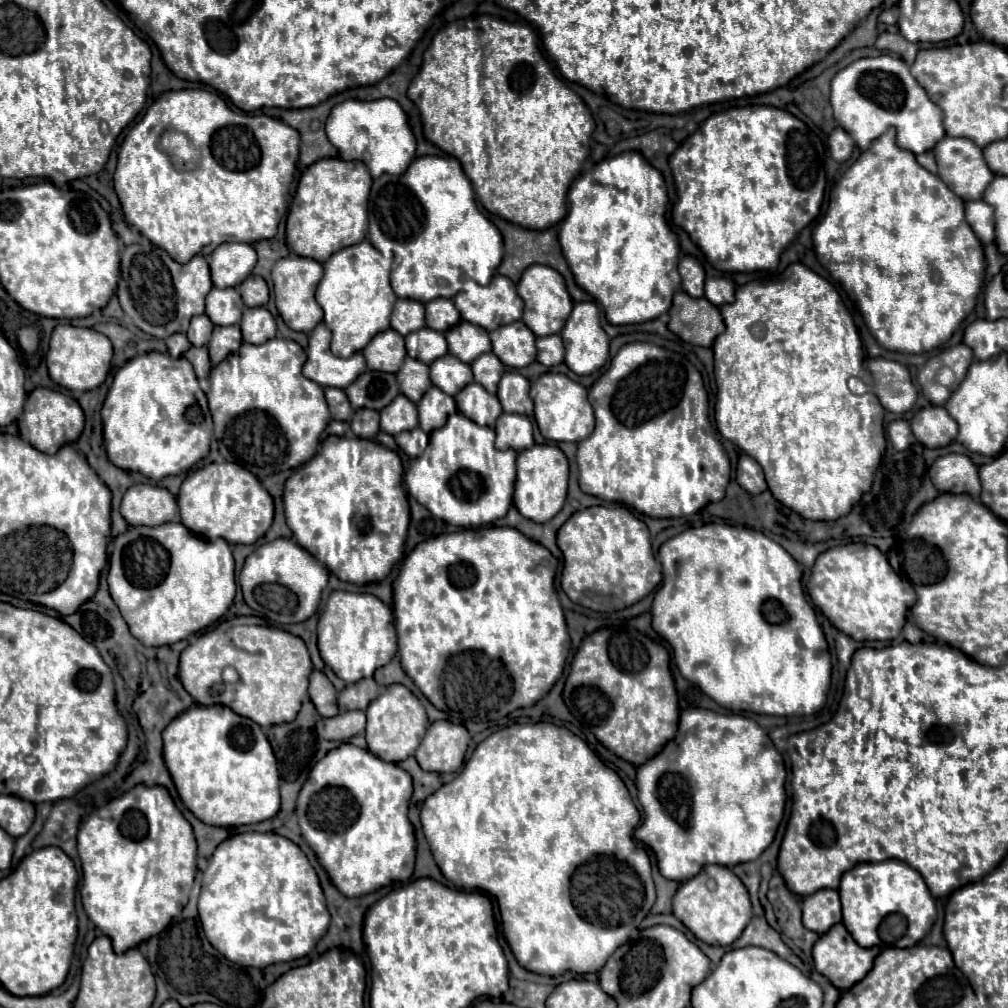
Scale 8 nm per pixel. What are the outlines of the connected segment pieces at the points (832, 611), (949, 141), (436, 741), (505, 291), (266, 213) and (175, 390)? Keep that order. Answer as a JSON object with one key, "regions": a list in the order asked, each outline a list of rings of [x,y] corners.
{"regions":[[[[846,545],[824,551],[810,573],[808,595],[812,603],[846,635],[856,641],[886,641],[898,637],[916,593],[908,581],[902,581],[872,545]]],[[[946,135],[942,141],[936,143],[934,157],[936,157],[936,163],[938,163],[938,177],[946,183],[946,187],[950,191],[954,191],[964,201],[982,199],[982,193],[988,187],[988,183],[992,181],[994,173],[988,169],[986,161],[984,161],[984,155],[982,155],[982,149],[976,143],[972,143],[966,137]]],[[[452,721],[430,723],[418,751],[416,761],[424,771],[452,773],[464,763],[464,755],[470,743],[470,733],[464,725]]],[[[494,275],[492,283],[486,285],[486,287],[478,285],[474,281],[464,283],[464,289],[454,297],[454,305],[460,311],[464,321],[468,321],[472,325],[480,325],[480,327],[484,327],[488,331],[498,329],[500,325],[518,321],[522,317],[522,309],[524,309],[524,301],[518,297],[516,285],[504,275]]],[[[206,89],[166,91],[148,107],[142,120],[128,131],[118,151],[114,191],[130,225],[134,225],[154,245],[168,251],[174,261],[188,263],[194,255],[210,255],[222,243],[256,243],[276,235],[278,221],[288,211],[298,145],[300,133],[294,127],[268,115],[232,111],[218,93]]],[[[150,351],[122,365],[102,405],[102,423],[108,459],[120,469],[138,471],[150,479],[188,471],[210,451],[212,417],[207,398],[184,357],[174,361]]]]}

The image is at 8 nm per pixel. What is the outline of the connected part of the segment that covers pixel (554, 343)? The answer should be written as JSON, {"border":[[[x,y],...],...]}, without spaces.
{"border":[[[560,335],[538,337],[536,339],[536,349],[538,349],[538,361],[546,367],[558,365],[564,359],[564,343],[562,343]]]}

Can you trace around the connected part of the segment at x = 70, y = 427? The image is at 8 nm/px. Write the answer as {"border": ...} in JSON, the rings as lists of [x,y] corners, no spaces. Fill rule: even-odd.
{"border":[[[38,387],[28,394],[23,414],[17,420],[17,425],[19,435],[24,441],[38,451],[52,455],[62,445],[74,443],[80,437],[84,429],[84,413],[76,399],[48,387]]]}

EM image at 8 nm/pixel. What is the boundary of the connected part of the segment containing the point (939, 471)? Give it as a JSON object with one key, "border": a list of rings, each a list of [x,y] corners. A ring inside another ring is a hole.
{"border":[[[948,453],[938,457],[928,469],[932,483],[940,493],[968,493],[974,499],[980,495],[978,467],[960,453]]]}

